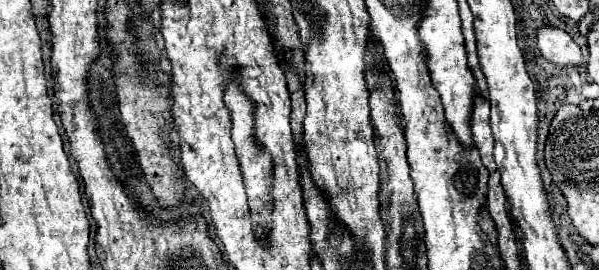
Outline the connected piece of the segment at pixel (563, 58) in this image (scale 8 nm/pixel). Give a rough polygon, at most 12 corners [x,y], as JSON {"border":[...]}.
{"border":[[538,27],[536,47],[546,61],[578,65],[582,49],[564,29]]}

